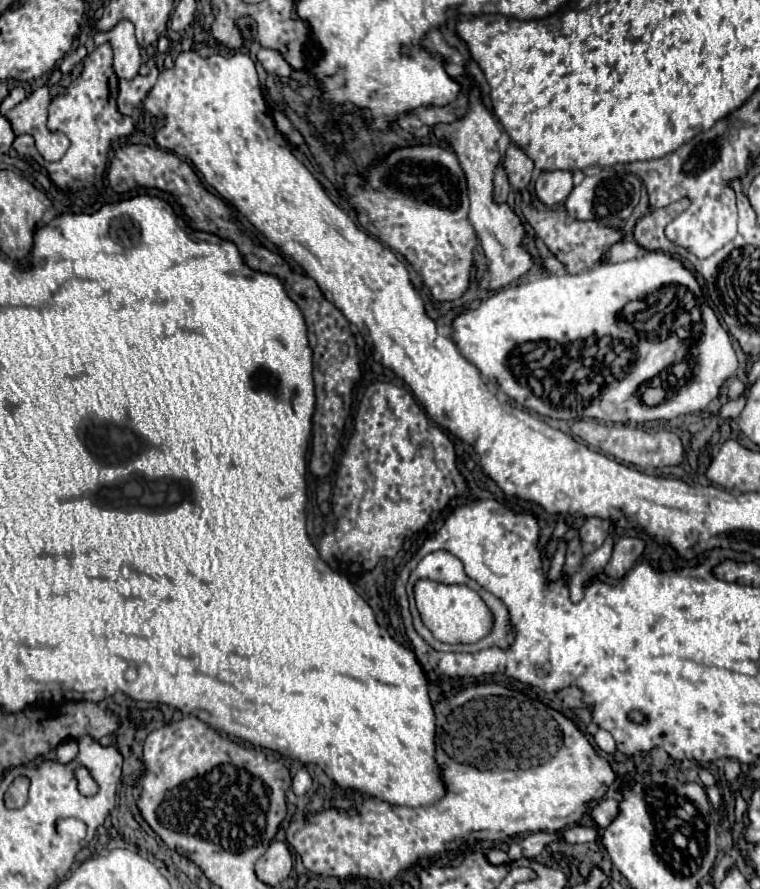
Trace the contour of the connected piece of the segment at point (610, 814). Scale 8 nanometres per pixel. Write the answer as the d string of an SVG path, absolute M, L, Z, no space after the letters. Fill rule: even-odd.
M614 799L614 801L610 801L610 803L598 803L594 809L592 809L592 819L596 821L596 825L600 827L600 829L604 829L604 827L608 827L612 821L614 821L614 817L618 815L618 805L620 805L620 801L618 799Z

